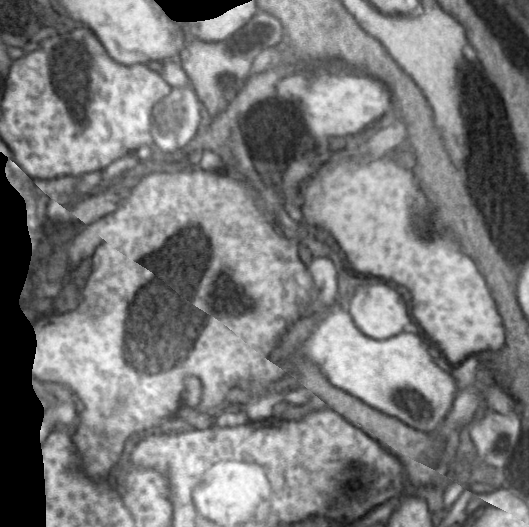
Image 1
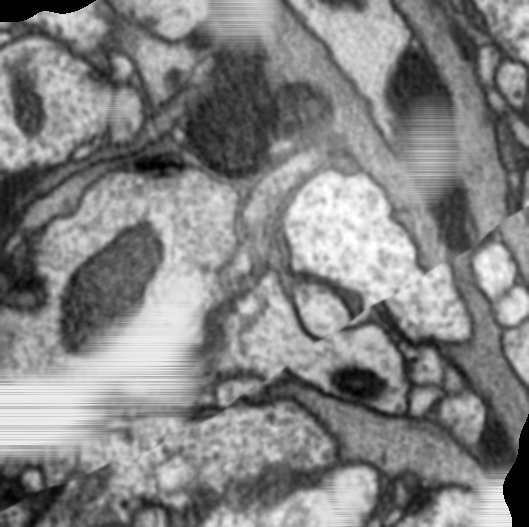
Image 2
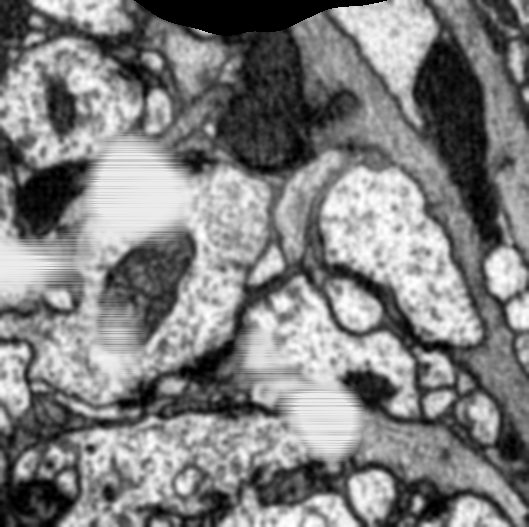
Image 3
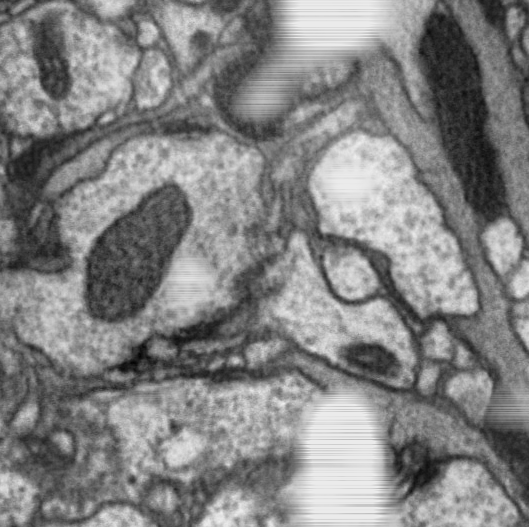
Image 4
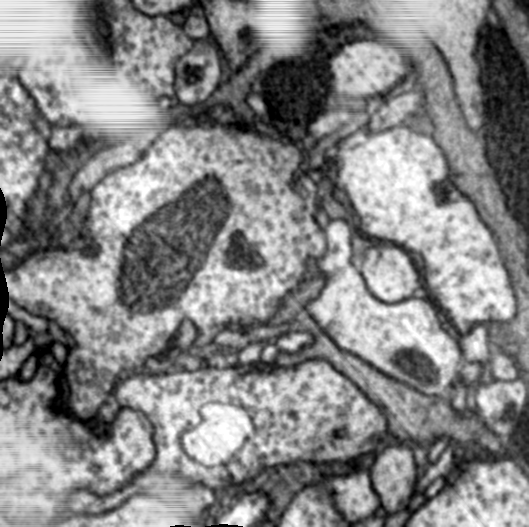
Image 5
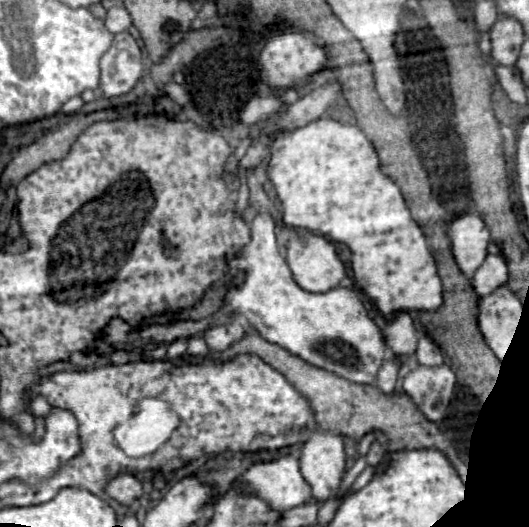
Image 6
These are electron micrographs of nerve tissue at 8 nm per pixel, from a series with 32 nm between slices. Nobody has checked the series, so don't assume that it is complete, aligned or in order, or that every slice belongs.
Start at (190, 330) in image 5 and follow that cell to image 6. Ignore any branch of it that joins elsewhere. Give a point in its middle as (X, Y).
(117, 331)

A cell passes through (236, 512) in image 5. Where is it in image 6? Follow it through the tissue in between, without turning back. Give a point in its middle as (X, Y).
(188, 500)

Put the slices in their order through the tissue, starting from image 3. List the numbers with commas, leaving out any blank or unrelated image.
3, 2, 4, 6, 5, 1

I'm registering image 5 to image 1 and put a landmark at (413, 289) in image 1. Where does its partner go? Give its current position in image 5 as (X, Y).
(426, 254)

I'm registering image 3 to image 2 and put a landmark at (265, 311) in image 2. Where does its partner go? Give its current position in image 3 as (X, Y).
(299, 306)

